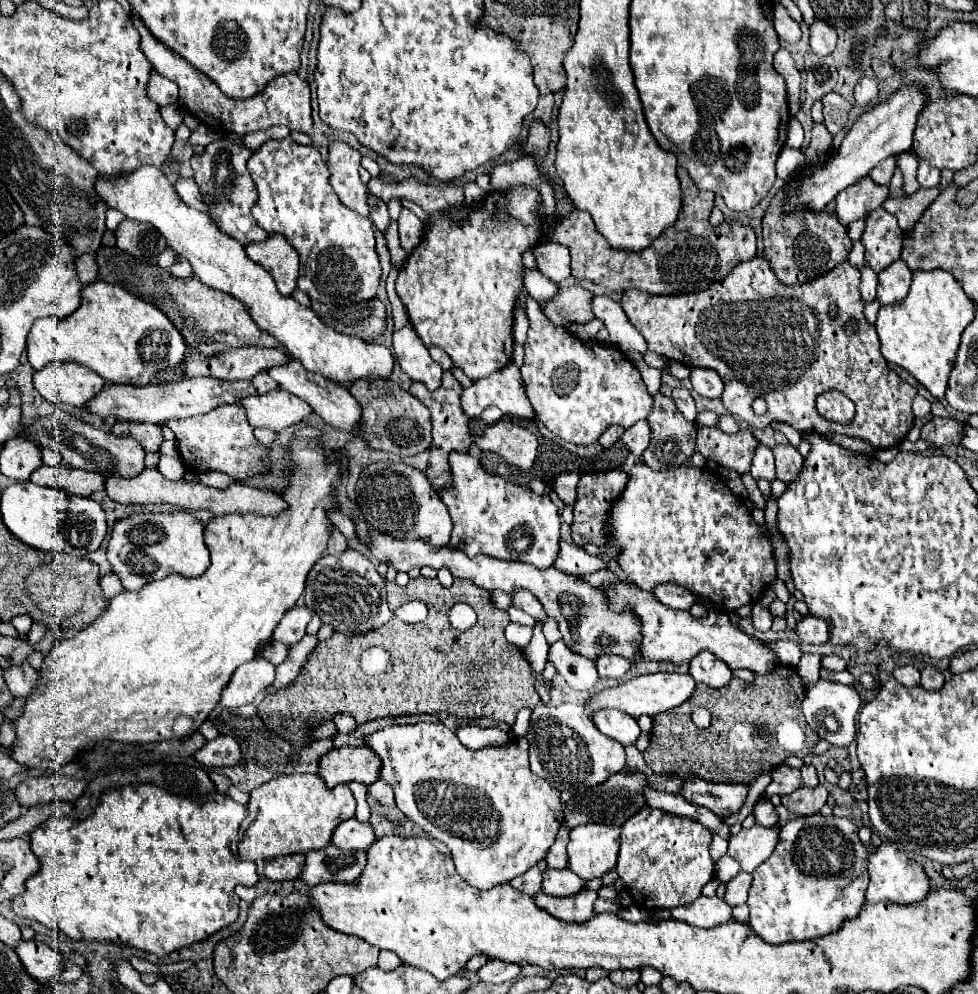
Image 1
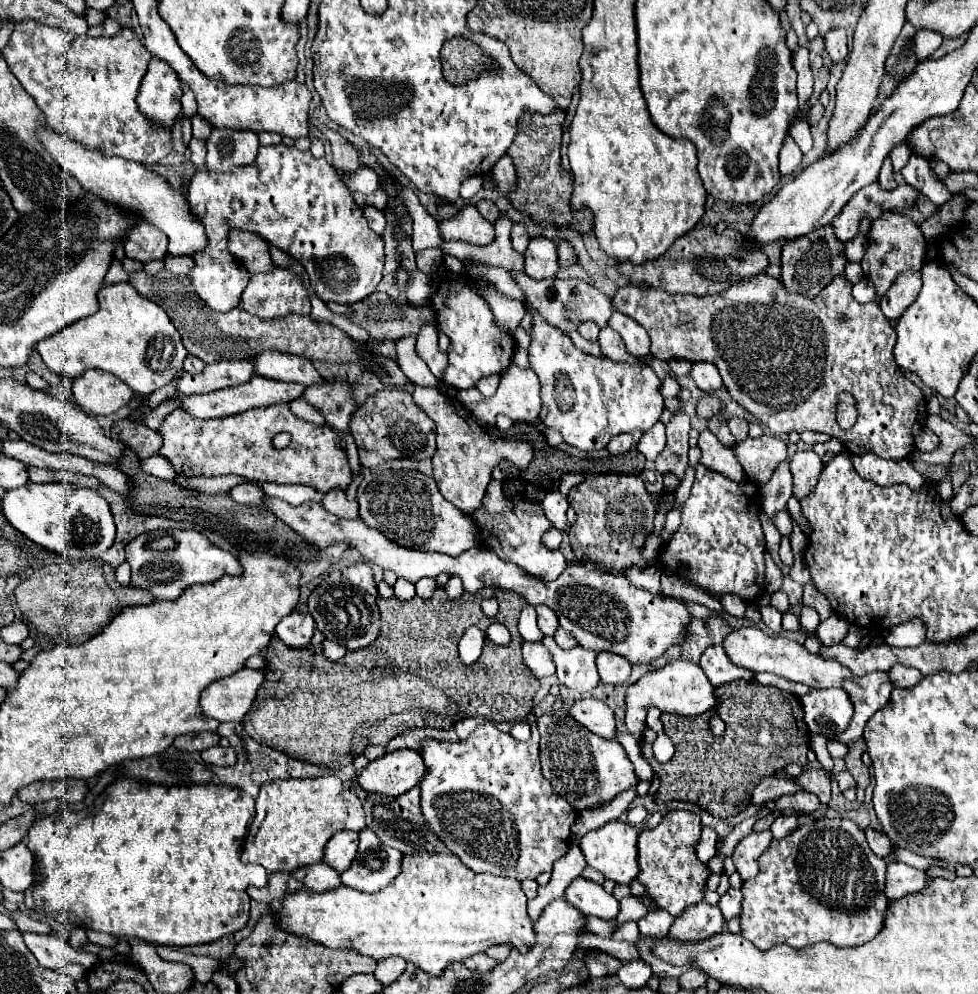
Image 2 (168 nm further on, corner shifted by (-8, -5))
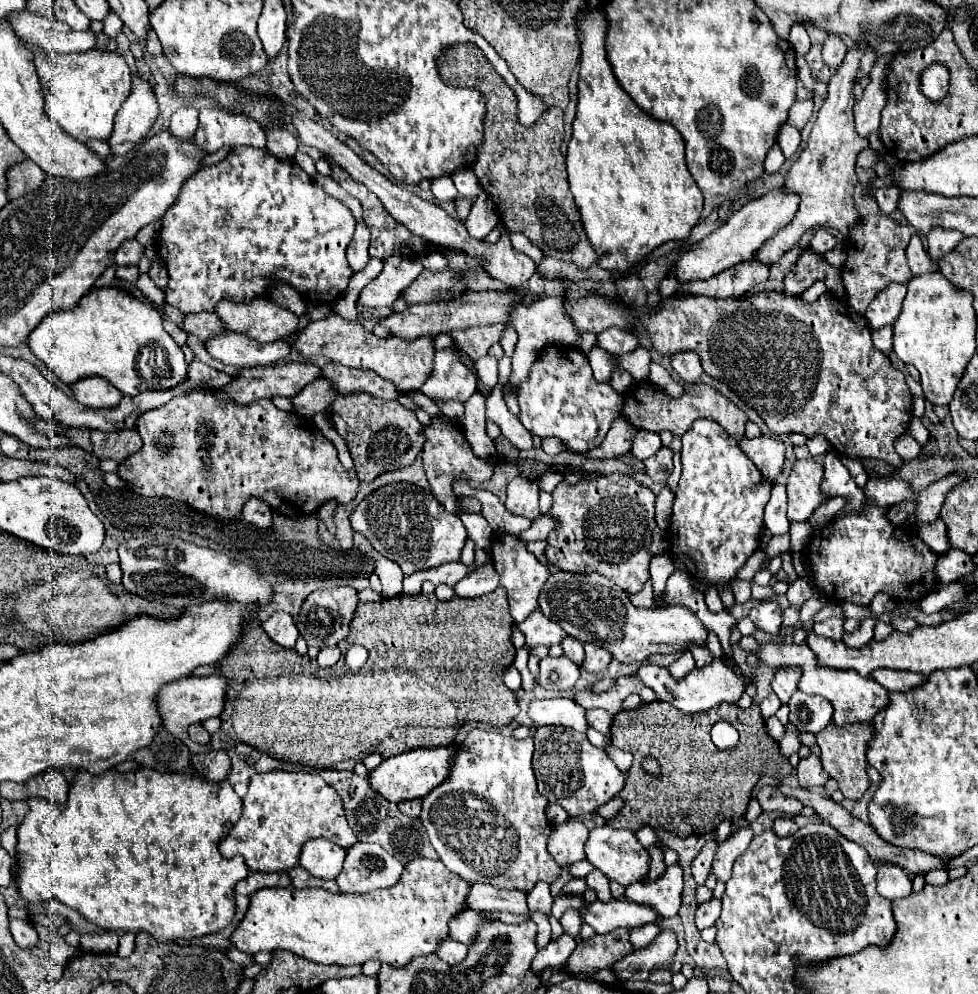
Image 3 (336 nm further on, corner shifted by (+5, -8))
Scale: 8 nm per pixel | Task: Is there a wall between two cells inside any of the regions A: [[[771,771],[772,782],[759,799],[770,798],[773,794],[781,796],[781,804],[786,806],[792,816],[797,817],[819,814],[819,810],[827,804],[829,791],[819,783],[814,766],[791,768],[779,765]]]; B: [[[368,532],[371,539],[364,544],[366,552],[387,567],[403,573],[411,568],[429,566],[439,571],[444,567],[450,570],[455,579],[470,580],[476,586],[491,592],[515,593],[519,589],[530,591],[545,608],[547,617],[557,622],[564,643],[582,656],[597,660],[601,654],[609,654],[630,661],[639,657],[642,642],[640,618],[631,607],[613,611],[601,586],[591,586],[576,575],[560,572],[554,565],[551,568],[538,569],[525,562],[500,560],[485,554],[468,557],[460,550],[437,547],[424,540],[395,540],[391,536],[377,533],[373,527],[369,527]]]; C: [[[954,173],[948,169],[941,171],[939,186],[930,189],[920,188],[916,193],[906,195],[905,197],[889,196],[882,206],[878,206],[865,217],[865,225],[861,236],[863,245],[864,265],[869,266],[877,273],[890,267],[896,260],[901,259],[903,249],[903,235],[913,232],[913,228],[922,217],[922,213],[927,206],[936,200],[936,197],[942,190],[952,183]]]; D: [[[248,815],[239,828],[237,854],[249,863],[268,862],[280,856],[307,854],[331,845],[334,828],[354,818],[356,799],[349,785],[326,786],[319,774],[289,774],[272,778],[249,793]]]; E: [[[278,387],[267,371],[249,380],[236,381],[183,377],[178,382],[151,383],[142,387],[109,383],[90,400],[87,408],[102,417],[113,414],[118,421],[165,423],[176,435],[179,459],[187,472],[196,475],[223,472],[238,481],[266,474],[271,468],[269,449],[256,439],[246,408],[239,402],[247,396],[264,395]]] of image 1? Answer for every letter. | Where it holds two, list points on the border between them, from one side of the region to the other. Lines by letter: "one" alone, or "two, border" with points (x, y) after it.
A: two, border (819, 784), (815, 787), (798, 787), (781, 796)
B: one
C: two, border (881, 206), (894, 216), (904, 233)
D: one
E: two, border (238, 403), (226, 403), (206, 413), (194, 414), (183, 418), (169, 417), (165, 422)

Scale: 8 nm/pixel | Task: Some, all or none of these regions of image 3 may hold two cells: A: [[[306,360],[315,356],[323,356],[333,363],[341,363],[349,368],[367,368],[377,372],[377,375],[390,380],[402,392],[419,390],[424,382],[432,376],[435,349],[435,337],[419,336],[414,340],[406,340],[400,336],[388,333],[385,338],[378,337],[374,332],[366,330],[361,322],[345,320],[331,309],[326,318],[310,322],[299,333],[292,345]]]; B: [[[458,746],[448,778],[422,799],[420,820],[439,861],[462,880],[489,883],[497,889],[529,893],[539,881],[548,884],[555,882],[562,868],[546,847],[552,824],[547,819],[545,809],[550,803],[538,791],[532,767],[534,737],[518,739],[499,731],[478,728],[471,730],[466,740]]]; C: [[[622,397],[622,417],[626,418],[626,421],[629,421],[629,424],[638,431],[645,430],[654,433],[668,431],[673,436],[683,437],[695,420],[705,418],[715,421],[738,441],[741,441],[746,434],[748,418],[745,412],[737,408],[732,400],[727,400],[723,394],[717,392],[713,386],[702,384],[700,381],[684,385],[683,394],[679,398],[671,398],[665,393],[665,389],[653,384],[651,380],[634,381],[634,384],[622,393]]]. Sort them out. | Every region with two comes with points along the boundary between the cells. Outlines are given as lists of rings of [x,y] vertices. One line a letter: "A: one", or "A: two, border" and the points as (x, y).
A: one
B: one
C: one

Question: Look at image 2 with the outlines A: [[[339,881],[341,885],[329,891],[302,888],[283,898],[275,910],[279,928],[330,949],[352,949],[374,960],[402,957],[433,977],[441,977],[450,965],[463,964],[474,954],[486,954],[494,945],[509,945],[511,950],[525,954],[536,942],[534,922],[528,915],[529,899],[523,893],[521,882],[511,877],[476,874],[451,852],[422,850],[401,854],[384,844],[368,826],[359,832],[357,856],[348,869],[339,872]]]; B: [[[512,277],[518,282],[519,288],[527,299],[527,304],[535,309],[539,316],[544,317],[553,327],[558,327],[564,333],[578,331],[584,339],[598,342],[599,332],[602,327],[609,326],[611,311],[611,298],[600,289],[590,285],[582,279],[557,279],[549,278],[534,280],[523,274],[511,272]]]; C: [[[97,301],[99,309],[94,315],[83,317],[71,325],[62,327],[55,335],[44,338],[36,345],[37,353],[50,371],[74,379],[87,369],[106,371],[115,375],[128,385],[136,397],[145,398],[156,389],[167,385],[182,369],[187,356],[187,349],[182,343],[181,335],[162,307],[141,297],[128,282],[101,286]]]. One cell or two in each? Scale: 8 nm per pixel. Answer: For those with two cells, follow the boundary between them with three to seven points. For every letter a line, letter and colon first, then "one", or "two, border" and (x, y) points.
A: two, border (401, 854), (398, 873), (375, 892), (364, 892), (350, 886), (341, 885)
B: two, border (600, 328), (592, 321), (583, 321), (577, 329)
C: one

